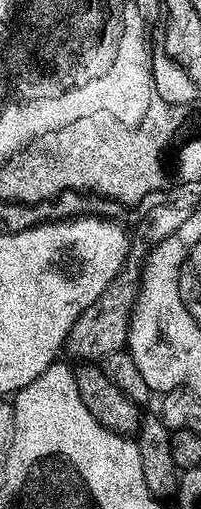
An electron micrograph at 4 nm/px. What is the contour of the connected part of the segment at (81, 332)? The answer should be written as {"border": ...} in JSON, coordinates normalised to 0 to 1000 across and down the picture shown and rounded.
{"border":[[[627,511],[522,576],[502,576],[502,583],[483,583],[483,591],[463,591],[463,599],[443,599],[443,607],[423,607],[403,623],[383,623],[348,658],[333,660],[328,695],[378,697],[378,707],[393,709],[498,709],[532,695],[627,684],[652,621],[672,615],[672,593],[692,587],[692,550],[706,544],[711,536],[682,536],[677,544],[672,536],[642,532],[642,513]]]}

